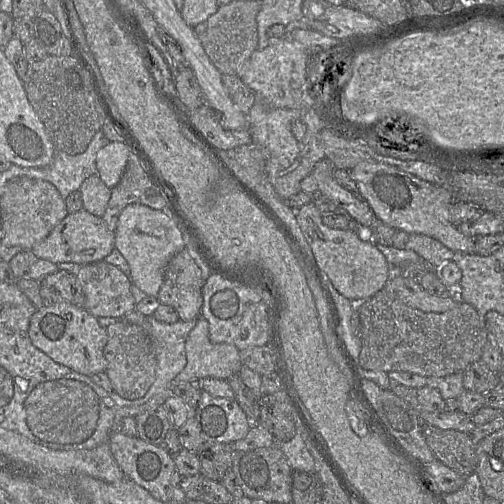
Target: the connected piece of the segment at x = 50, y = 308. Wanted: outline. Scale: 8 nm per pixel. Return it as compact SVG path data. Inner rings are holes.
M69 303L46 304L32 315L29 324L29 337L32 344L55 362L77 373L91 376L105 372L107 361L104 347L107 344L106 328L85 308Z

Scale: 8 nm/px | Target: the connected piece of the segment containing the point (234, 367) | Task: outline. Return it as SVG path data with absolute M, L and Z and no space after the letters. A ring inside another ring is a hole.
M199 317L186 343L186 365L172 380L172 388L184 382L198 382L203 378L227 380L239 374L243 367L239 350L231 344L215 344L209 338L209 324Z

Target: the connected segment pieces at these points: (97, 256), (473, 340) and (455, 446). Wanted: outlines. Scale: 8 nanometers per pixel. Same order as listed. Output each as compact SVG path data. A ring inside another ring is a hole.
M82 208L75 213L68 214L44 240L31 249L31 252L38 258L55 264L77 263L82 266L104 261L114 248L115 233L108 230L102 218Z
M382 289L371 298L355 304L360 318L361 338L357 363L364 370L408 372L427 378L445 377L464 372L472 363L481 361L483 348L488 341L488 330L485 320L468 303L459 302L455 308L444 313L426 313L407 306L394 293L386 293Z
M422 423L422 433L436 460L466 477L476 473L477 445L471 434L442 430L427 423Z

